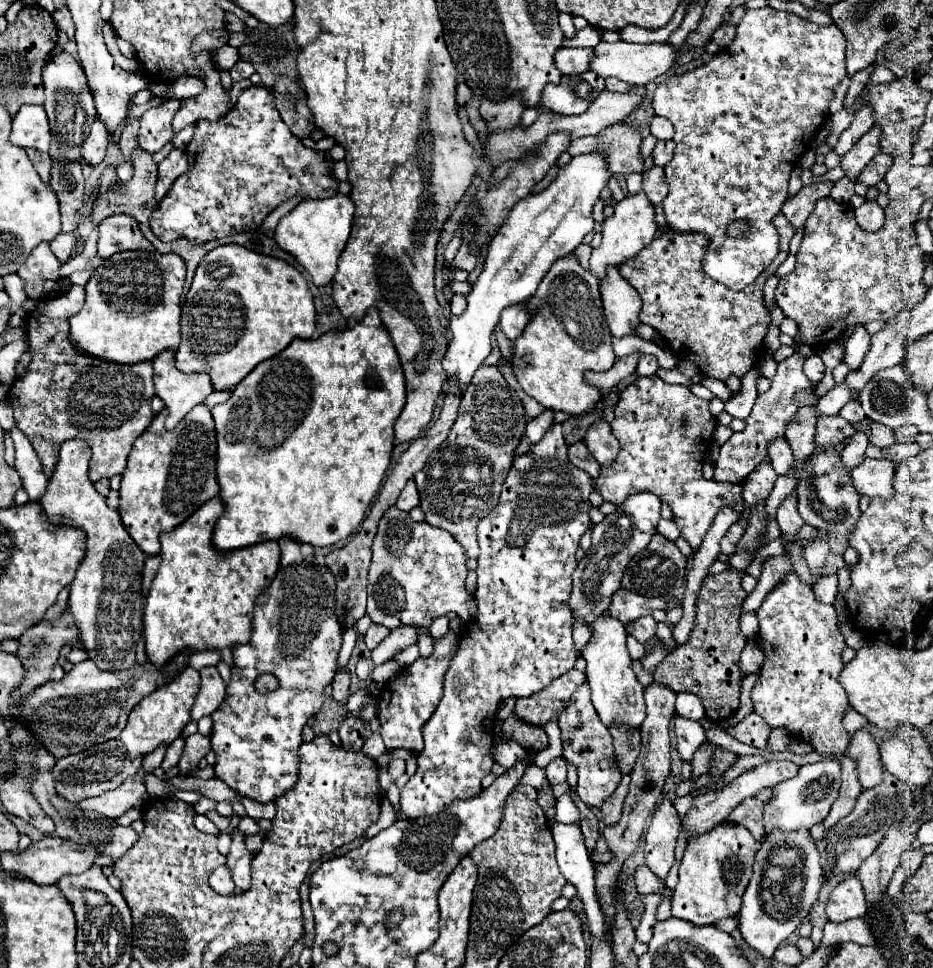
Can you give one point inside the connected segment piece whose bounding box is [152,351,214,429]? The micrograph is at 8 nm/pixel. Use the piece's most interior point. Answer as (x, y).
(180, 391)

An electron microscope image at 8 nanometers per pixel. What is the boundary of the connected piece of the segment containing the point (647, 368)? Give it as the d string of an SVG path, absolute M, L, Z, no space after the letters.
M642 355L640 361L638 361L638 369L636 369L636 373L638 373L640 377L646 377L646 375L656 373L658 367L660 367L660 365L658 365L658 359L656 359L654 355Z

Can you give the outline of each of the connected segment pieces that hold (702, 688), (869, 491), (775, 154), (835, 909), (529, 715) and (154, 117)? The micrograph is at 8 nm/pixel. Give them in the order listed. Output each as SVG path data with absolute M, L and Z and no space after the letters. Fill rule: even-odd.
M728 569L718 575L708 575L700 587L696 603L696 623L690 639L678 645L656 669L656 681L668 685L676 693L692 691L702 699L706 717L714 723L730 719L740 707L740 669L738 659L746 645L740 633L740 605L746 591L740 585L740 571Z
M862 459L858 467L852 471L854 487L858 493L872 497L892 497L892 477L894 465L886 459Z
M764 7L764 9L748 9L746 15L742 17L742 21L736 25L736 37L734 41L720 49L706 65L698 67L692 71L688 71L680 77L672 75L670 79L666 79L664 83L658 85L658 89L654 91L654 99L652 99L652 107L656 111L656 115L660 117L666 117L672 125L674 125L674 143L676 143L676 149L674 149L674 157L672 161L664 167L666 171L666 183L668 183L668 197L662 201L662 207L664 207L664 213L666 213L666 221L670 225L672 231L678 231L678 233L702 233L702 235L708 235L708 251L704 255L704 273L710 275L714 281L726 285L728 289L732 287L740 287L744 289L746 285L750 285L770 263L772 259L776 257L778 253L778 233L774 229L774 225L770 223L774 215L780 213L784 201L786 201L786 195L788 195L788 179L790 179L790 171L798 165L800 161L800 155L804 155L806 151L812 149L814 145L814 139L816 139L816 133L822 129L822 125L828 121L830 117L830 111L828 111L828 105L830 101L834 99L834 89L838 87L838 83L846 77L846 61L844 61L844 53L846 53L846 39L842 35L842 31L836 27L836 25L830 25L830 27L820 27L820 25L814 25L794 13L788 13L788 11L776 11L772 7ZM734 219L748 219L752 223L752 231L750 235L746 237L740 237L740 239L732 239L726 235L726 227L734 221Z
M856 875L844 879L834 887L826 903L826 915L834 923L842 923L854 917L862 917L868 911L862 883Z
M576 669L568 671L568 675L562 675L538 695L518 699L514 713L518 719L534 727L544 727L552 717L558 717L564 711L574 691L584 683L586 683L586 675L582 671L576 671Z
M166 99L158 107L146 111L140 117L140 133L138 133L138 143L144 151L156 153L160 151L166 143L172 141L174 131L172 131L172 117L176 109L180 107L178 99Z

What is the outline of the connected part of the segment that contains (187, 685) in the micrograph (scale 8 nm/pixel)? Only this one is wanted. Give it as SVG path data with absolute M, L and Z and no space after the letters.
M184 667L172 681L164 683L156 691L152 691L148 697L144 697L128 715L128 723L120 733L120 741L126 745L128 755L144 757L146 753L154 751L158 743L172 743L176 737L180 737L184 725L190 721L190 709L194 703L194 695L200 687L200 673L192 667Z

